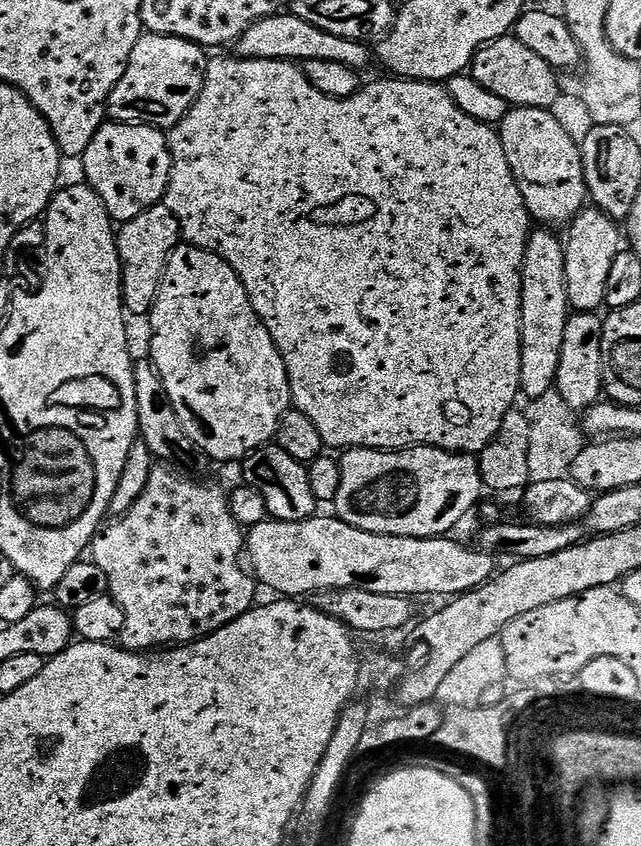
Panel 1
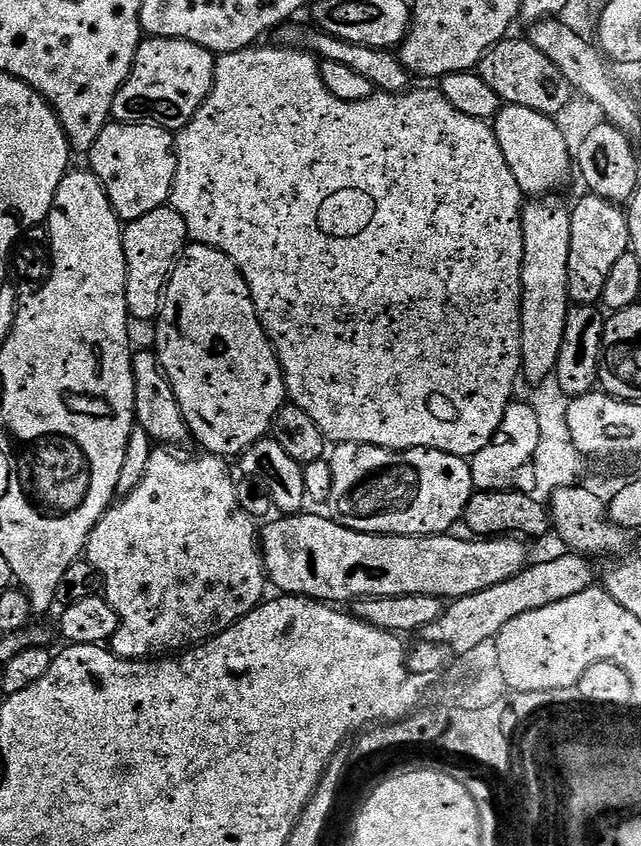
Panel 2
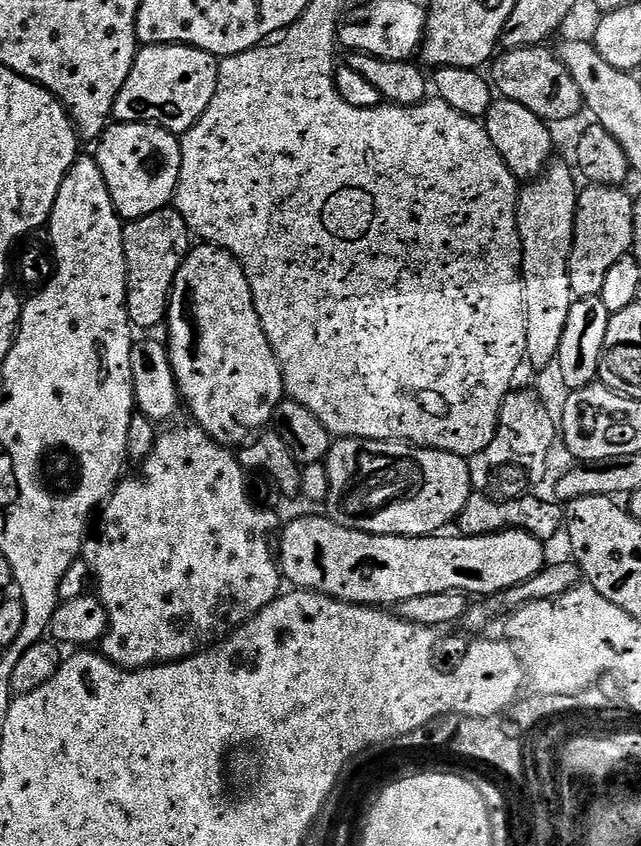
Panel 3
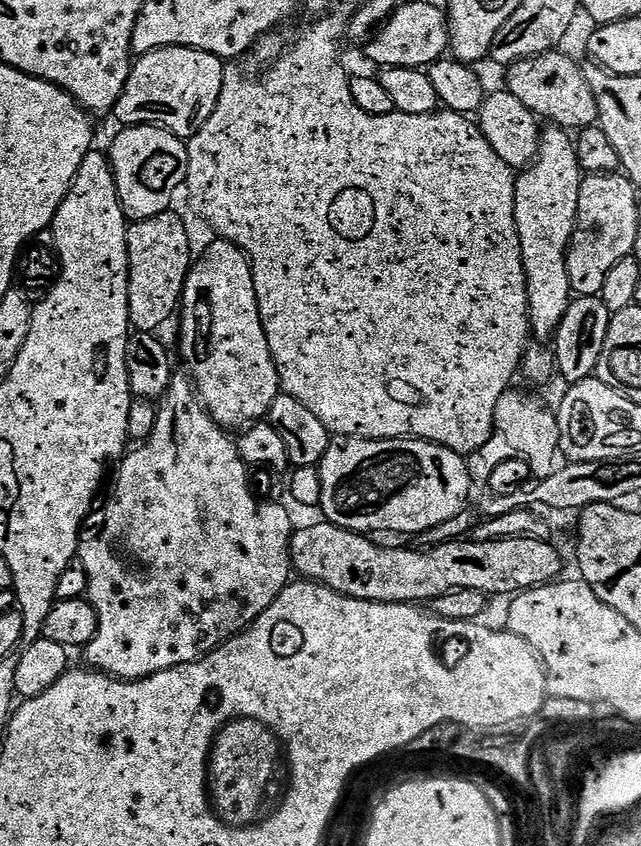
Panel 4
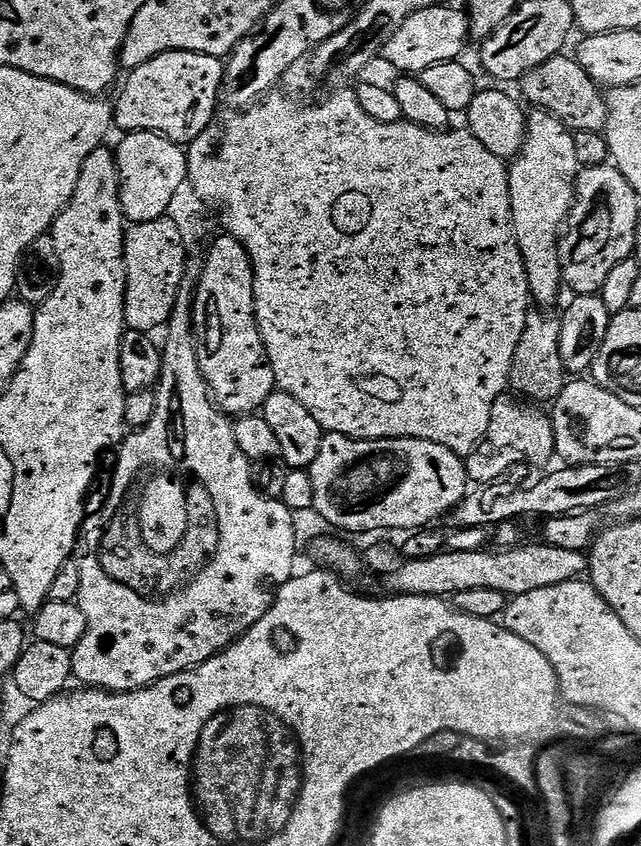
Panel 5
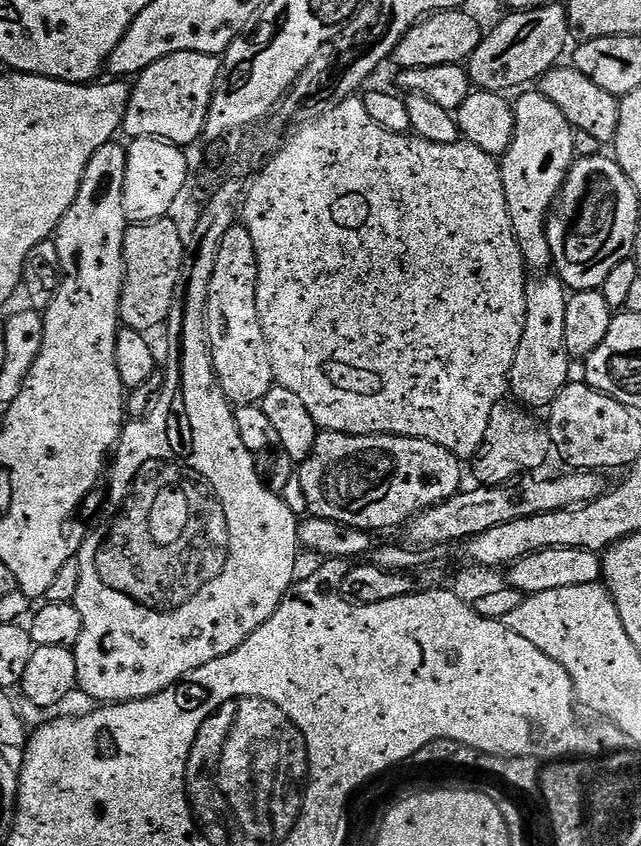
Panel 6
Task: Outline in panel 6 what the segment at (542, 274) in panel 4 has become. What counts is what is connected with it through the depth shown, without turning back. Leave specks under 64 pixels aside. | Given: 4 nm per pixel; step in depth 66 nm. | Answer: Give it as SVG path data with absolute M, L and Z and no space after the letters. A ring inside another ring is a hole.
M524 90L514 100L514 138L499 157L502 190L506 190L506 206L510 226L522 250L525 269L532 274L544 274L553 267L550 242L546 238L548 214L566 182L573 160L577 159L572 123L550 98L538 90Z

